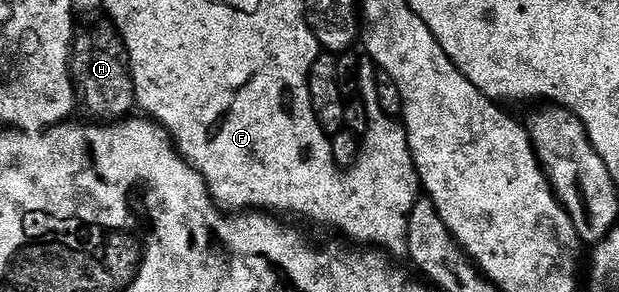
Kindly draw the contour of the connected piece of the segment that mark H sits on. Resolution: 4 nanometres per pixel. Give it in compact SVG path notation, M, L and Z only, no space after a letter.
M105 25L98 35L79 34L70 57L70 77L74 80L77 98L86 106L94 121L121 121L135 110L134 82L130 76L130 57L122 37L113 26Z

